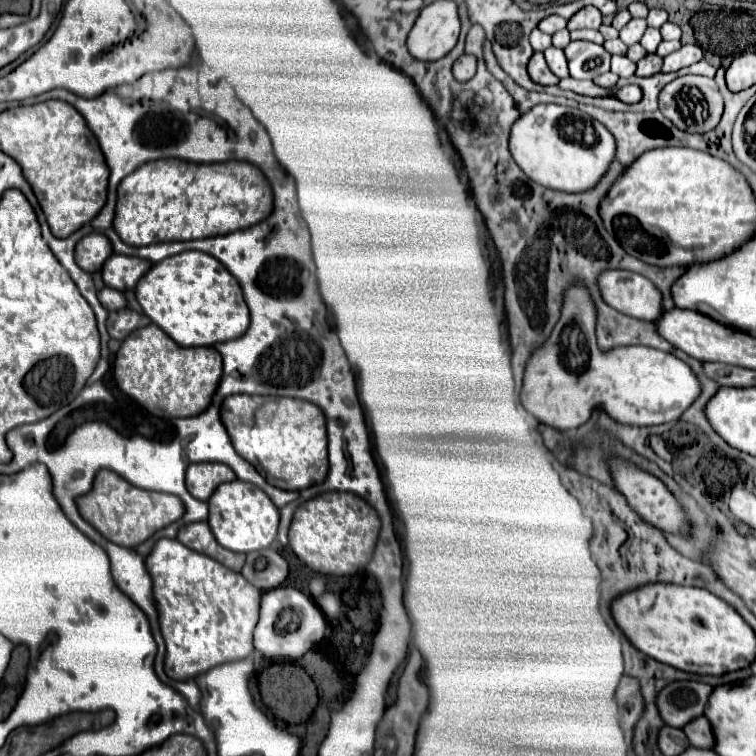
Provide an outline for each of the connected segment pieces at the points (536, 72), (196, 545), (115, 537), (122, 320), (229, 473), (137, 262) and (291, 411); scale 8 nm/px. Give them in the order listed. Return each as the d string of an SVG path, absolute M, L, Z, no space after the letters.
M535 53L531 57L531 61L529 61L529 75L539 85L557 85L559 83L559 77L555 77L551 73L551 69L547 67L543 53Z
M207 521L189 523L189 525L181 527L177 539L183 545L187 545L189 549L199 551L203 555L209 555L209 557L213 557L215 561L223 563L225 567L229 567L233 571L241 571L241 567L245 563L245 555L243 553L233 553L233 551L229 551L229 549L225 549L225 547L221 547L217 543L217 539L213 537L211 527L209 527Z
M101 469L97 473L93 489L77 503L85 521L89 521L105 539L123 547L137 547L139 543L147 541L157 529L175 523L185 513L185 505L179 497L157 491L143 491L107 469Z
M121 309L121 311L111 311L109 313L109 319L107 319L107 329L109 329L109 335L113 339L119 339L123 341L131 331L139 329L139 327L145 327L149 325L151 319L147 315L141 315L137 311L131 311L131 309Z
M191 463L187 467L187 489L199 501L207 501L221 483L233 479L233 469L223 463Z
M115 253L107 259L103 267L103 281L113 289L129 291L129 289L135 289L137 281L149 271L149 267L151 267L151 261Z
M231 395L221 407L223 425L229 431L233 447L275 487L301 491L323 483L329 471L325 413L303 399Z

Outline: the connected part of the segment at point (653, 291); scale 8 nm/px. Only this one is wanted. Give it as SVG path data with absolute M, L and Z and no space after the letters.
M603 271L599 287L603 299L629 317L655 323L663 315L661 291L643 275L631 271Z

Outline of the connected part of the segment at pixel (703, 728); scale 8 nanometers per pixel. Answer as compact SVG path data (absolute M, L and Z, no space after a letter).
M697 717L691 723L687 723L683 727L685 735L689 737L693 747L699 749L713 749L715 747L715 737L713 737L713 729L711 723L707 721L707 717Z

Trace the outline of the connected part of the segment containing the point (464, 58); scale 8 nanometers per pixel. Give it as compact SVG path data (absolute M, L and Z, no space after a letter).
M461 55L453 65L453 75L457 81L469 81L475 75L477 69L477 57L475 55Z

